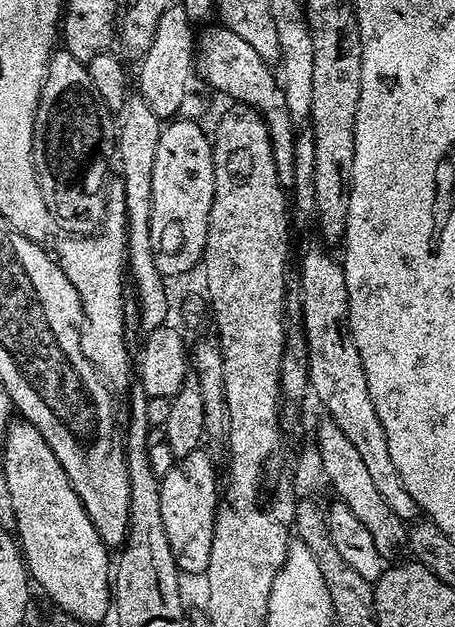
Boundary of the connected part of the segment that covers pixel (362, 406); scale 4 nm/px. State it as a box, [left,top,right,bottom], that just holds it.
[299,248,419,522]

